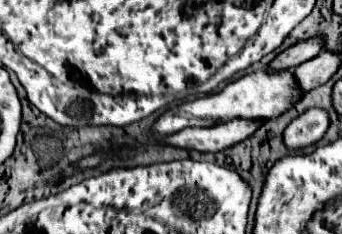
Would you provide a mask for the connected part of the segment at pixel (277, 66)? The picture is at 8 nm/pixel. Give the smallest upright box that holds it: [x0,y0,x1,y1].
[267,39,321,73]

